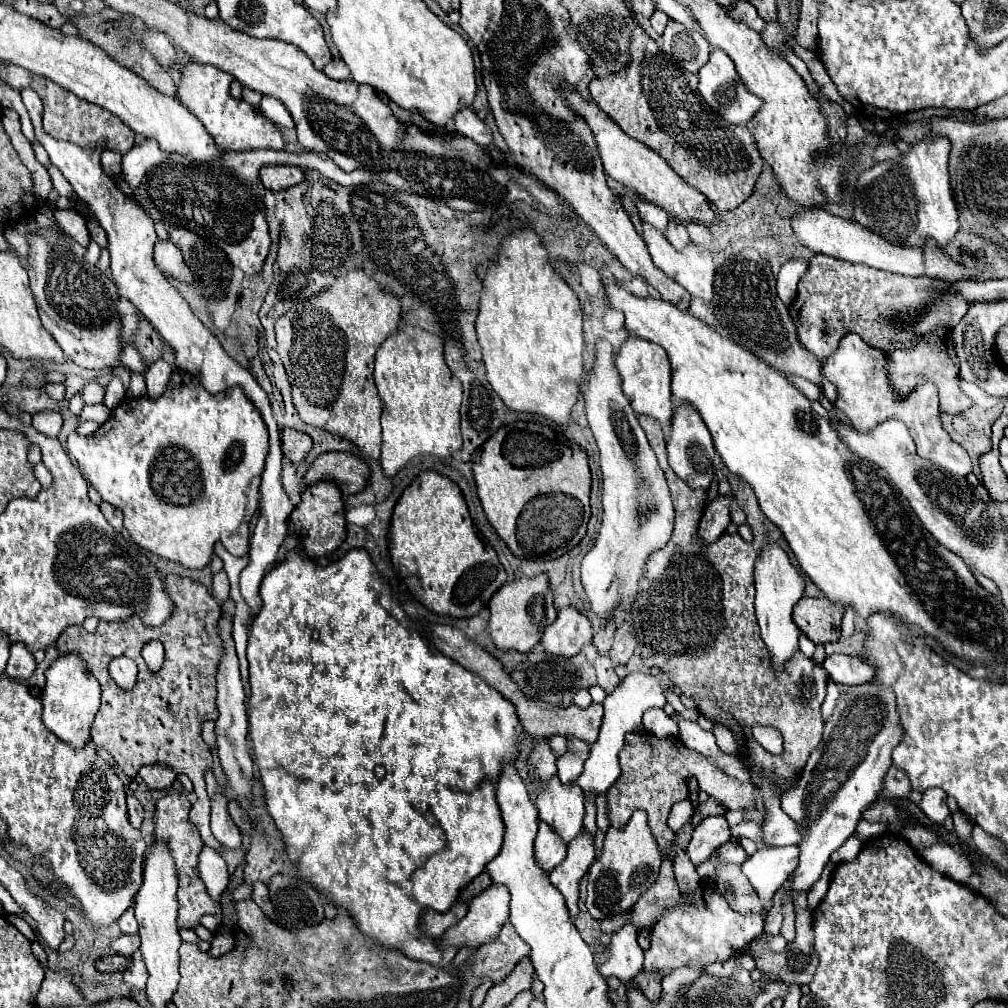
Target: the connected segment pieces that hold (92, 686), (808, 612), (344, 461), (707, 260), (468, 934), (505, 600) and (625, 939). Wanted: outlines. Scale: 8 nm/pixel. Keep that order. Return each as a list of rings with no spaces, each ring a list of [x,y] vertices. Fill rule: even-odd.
[[[65,654],[57,658],[45,672],[47,684],[43,688],[43,724],[47,730],[51,730],[61,742],[67,742],[73,748],[87,746],[91,740],[91,726],[99,712],[99,682],[93,678],[93,674],[87,674],[87,668],[83,662],[77,662],[75,654]]]
[[[801,598],[793,610],[793,622],[813,644],[829,644],[841,638],[845,608],[827,598]]]
[[[325,452],[303,476],[301,484],[311,486],[317,482],[335,484],[341,494],[357,494],[363,490],[369,476],[367,464],[349,452]]]
[[[643,222],[643,240],[645,240],[649,254],[653,258],[653,264],[657,268],[661,268],[671,280],[675,280],[679,286],[683,286],[691,296],[697,296],[703,302],[713,302],[713,280],[715,280],[717,266],[709,252],[697,248],[695,244],[691,244],[679,252],[667,242],[667,238],[663,238],[657,230],[651,230],[651,226],[647,226],[645,222]]]
[[[493,884],[469,902],[469,912],[463,922],[439,940],[439,946],[481,946],[491,942],[509,918],[509,892],[507,886]]]
[[[539,574],[535,578],[519,578],[501,586],[489,602],[489,612],[491,612],[489,634],[493,644],[503,652],[515,650],[521,654],[529,652],[541,640],[545,626],[549,626],[557,618],[553,594],[549,590],[545,574]]]
[[[623,926],[611,936],[607,956],[597,968],[605,980],[617,978],[627,986],[627,990],[635,990],[633,978],[641,972],[641,966],[643,950],[637,944],[637,930],[635,926]]]

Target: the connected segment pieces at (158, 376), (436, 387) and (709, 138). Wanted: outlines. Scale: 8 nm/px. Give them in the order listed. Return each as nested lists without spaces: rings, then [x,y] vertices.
[[[157,360],[155,364],[151,364],[147,368],[147,372],[145,372],[147,388],[149,388],[147,396],[151,396],[151,400],[157,400],[165,392],[165,388],[167,388],[175,370],[177,370],[175,364],[167,364],[165,360]]]
[[[403,326],[377,350],[373,376],[383,402],[381,466],[385,476],[395,476],[417,454],[449,458],[461,450],[459,406],[463,390],[443,360],[439,336],[417,326]]]
[[[635,28],[631,36],[631,66],[619,70],[619,74],[611,78],[595,78],[589,86],[589,92],[597,106],[607,112],[611,120],[631,138],[643,142],[653,152],[657,152],[689,186],[705,194],[709,204],[719,210],[733,210],[745,198],[751,196],[753,186],[761,174],[763,158],[757,150],[755,138],[747,126],[733,126],[727,120],[719,118],[697,92],[697,74],[683,70],[683,66],[675,66],[667,54],[651,40],[643,28]]]

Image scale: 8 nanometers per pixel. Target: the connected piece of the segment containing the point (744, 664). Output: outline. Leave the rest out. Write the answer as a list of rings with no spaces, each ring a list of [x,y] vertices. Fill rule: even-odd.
[[[639,418],[641,428],[647,434],[647,440],[657,454],[659,466],[665,472],[665,478],[669,482],[669,490],[673,494],[677,518],[675,518],[675,530],[671,536],[671,542],[651,554],[647,560],[647,580],[651,582],[647,590],[641,592],[639,600],[633,606],[633,628],[635,638],[641,644],[641,656],[647,668],[661,668],[671,674],[673,684],[685,694],[693,696],[697,702],[699,712],[709,718],[711,722],[725,724],[729,730],[733,730],[741,760],[747,764],[747,768],[761,768],[767,772],[773,772],[781,778],[797,778],[801,772],[801,766],[807,762],[803,754],[811,754],[821,736],[823,736],[823,718],[821,718],[821,704],[827,696],[827,672],[817,666],[813,660],[803,656],[801,652],[795,654],[791,662],[787,662],[787,670],[783,672],[783,678],[775,678],[775,672],[771,670],[771,664],[767,662],[767,648],[763,646],[763,640],[759,638],[759,624],[753,610],[753,596],[755,596],[755,580],[753,580],[753,568],[757,560],[757,552],[753,544],[743,542],[737,534],[723,534],[713,544],[699,542],[697,536],[697,524],[703,514],[705,490],[691,490],[683,480],[677,478],[677,474],[667,464],[667,450],[665,450],[665,436],[663,430],[659,430],[659,424],[653,418]],[[751,726],[773,726],[783,736],[783,754],[773,756],[765,752],[751,736]]]

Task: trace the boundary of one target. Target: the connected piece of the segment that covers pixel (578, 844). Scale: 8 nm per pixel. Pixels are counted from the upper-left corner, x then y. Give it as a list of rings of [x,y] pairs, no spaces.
[[[583,832],[571,846],[567,846],[567,858],[549,874],[551,884],[563,894],[571,920],[575,922],[579,916],[579,882],[587,874],[589,866],[595,860],[593,840]]]

